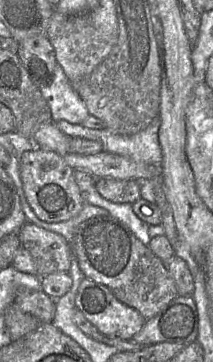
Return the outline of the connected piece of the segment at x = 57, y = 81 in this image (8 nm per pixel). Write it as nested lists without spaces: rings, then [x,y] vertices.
[[[58,63],[55,65],[51,83],[39,89],[51,110],[54,123],[64,120],[72,124],[81,124],[90,115]]]

